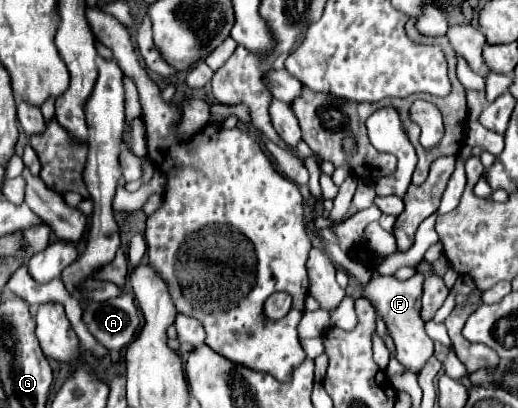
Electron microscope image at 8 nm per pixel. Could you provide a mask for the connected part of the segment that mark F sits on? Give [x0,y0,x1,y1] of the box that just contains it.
[362,273,434,373]

